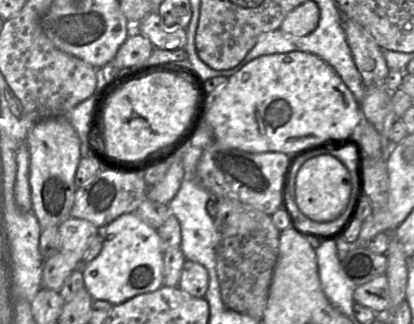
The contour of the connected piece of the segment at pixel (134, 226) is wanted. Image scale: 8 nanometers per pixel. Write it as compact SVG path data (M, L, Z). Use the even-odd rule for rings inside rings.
M134 212L124 213L118 216L113 221L111 221L104 228L99 228L99 229L100 229L99 235L101 235L103 238L101 251L88 264L82 264L82 275L83 275L84 287L86 288L86 290L89 292L89 294L92 296L94 300L105 300L105 301L110 302L112 305L117 305L122 302L125 302L126 300L136 295L157 290L158 288L164 285L163 284L163 252L160 247L160 238L157 233L157 229L154 229L153 227L149 226L140 217L138 217L136 213Z

